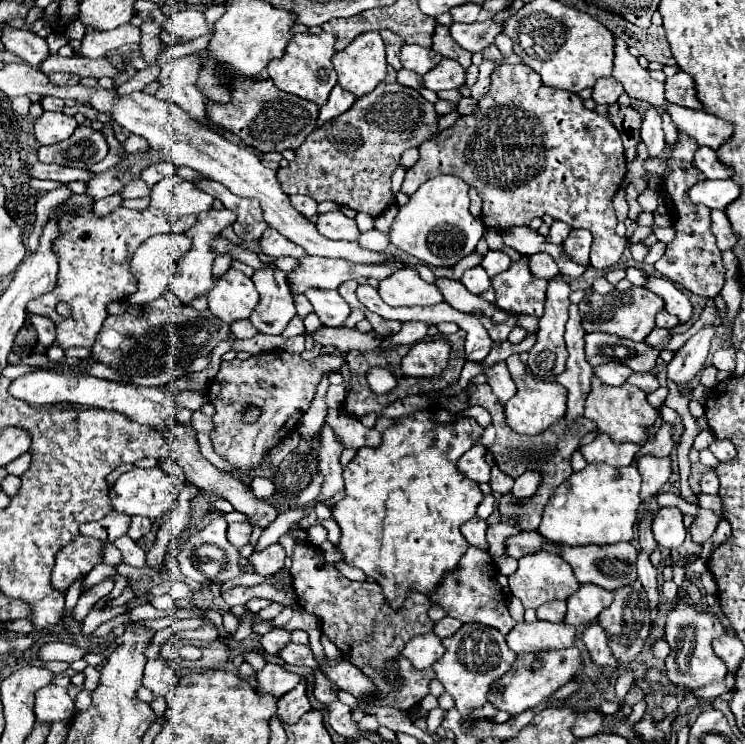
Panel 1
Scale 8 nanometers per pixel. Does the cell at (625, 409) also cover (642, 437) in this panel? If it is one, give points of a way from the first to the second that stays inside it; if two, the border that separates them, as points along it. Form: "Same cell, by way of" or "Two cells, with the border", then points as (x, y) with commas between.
Same cell, by way of (634, 430)

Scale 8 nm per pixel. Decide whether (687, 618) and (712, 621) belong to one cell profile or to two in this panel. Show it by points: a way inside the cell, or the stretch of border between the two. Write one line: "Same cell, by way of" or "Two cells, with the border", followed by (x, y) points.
Same cell, by way of (700, 620)

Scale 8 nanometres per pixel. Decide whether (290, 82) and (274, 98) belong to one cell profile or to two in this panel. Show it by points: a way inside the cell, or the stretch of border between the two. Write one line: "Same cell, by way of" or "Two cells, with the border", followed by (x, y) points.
Two cells, with the border (270, 78), (278, 86), (278, 89), (291, 93), (296, 97), (312, 101), (319, 108)

